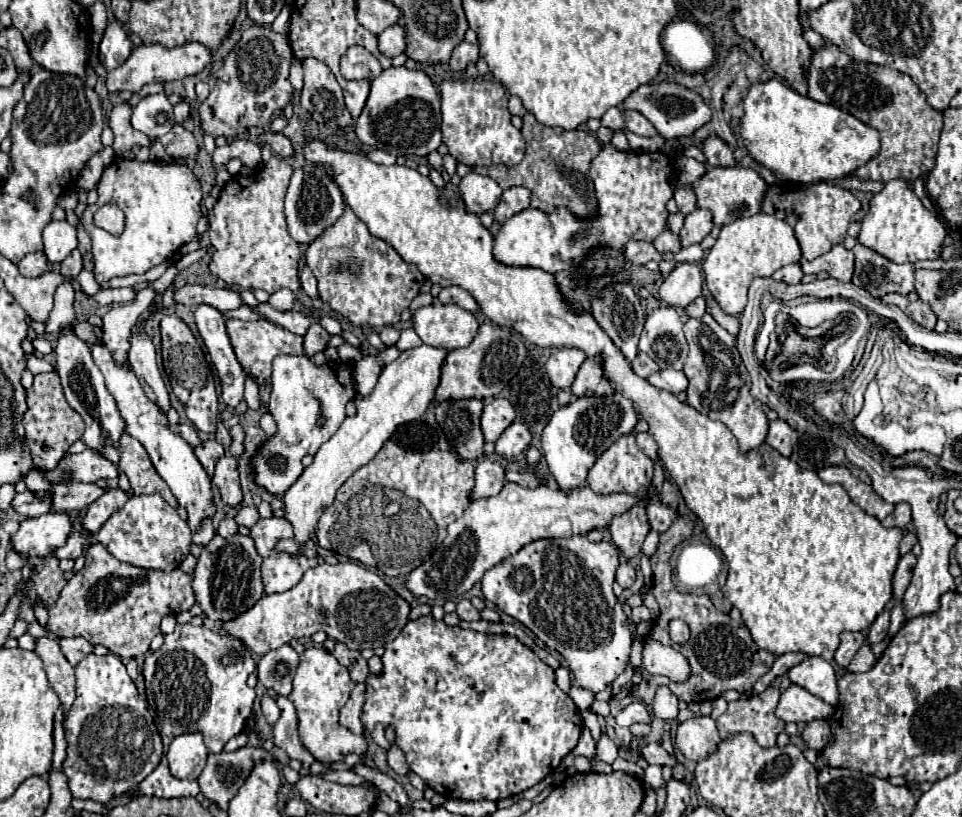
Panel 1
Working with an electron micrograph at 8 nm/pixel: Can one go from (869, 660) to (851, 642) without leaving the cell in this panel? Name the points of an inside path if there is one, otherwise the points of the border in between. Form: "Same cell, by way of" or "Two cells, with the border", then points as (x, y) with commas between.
Two cells, with the border (846, 670), (853, 656), (859, 651), (859, 648), (862, 648), (866, 637)

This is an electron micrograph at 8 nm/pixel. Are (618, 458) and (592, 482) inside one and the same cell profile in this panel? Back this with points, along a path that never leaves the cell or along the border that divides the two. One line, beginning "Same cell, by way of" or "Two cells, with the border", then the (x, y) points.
Same cell, by way of (618, 472), (609, 482)

